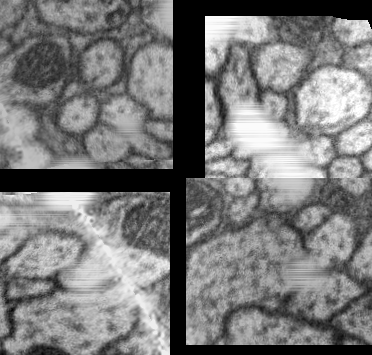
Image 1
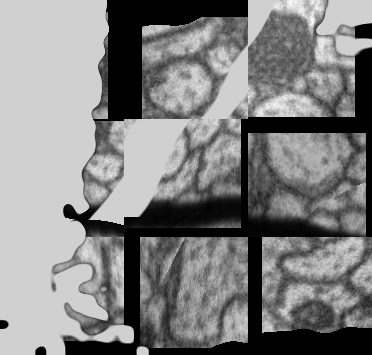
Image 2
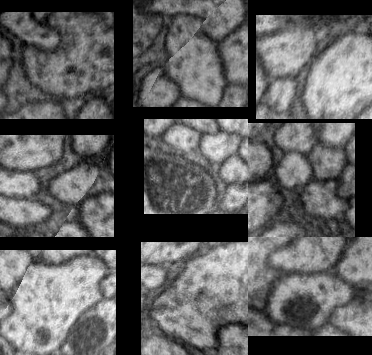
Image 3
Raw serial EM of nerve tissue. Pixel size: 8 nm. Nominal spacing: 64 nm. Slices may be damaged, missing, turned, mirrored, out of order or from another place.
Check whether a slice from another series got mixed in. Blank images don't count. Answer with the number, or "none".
none

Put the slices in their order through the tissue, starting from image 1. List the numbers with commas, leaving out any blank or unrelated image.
1, 3, 2

